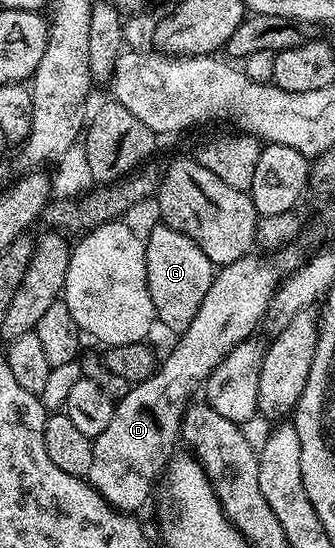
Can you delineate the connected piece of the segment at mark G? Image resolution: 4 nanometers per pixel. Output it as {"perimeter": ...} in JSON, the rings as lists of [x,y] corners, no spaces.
{"perimeter":[[[158,225],[145,234],[149,300],[153,300],[158,325],[178,336],[193,324],[193,316],[197,316],[201,300],[205,300],[205,292],[209,292],[209,284],[213,284],[217,267],[201,248],[197,248],[197,244],[193,244],[193,240],[189,240],[189,236],[177,232],[172,226]]]}

